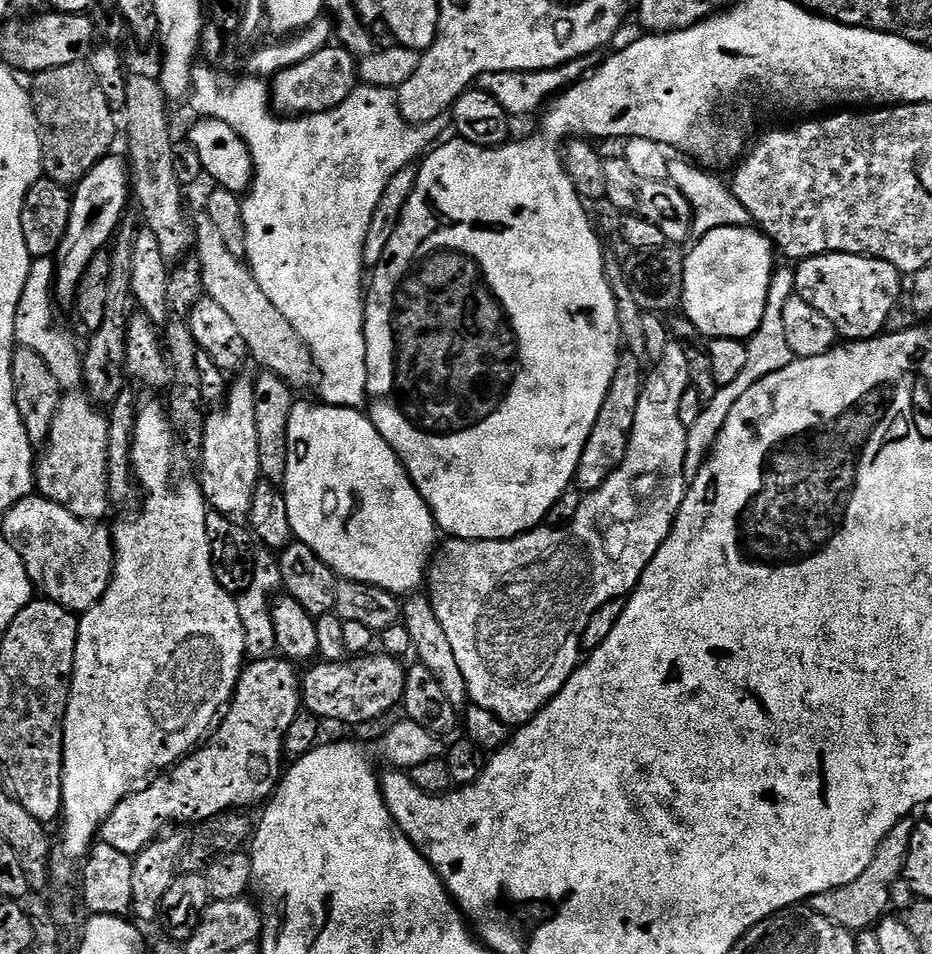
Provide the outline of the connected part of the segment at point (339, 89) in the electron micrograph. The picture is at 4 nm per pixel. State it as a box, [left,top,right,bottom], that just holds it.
[270,46,358,117]

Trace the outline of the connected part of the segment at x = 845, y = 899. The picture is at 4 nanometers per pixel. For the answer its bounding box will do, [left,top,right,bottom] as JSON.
[806,820,913,934]

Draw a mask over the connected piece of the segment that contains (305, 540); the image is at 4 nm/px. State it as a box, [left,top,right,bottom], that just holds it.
[282,399,438,598]

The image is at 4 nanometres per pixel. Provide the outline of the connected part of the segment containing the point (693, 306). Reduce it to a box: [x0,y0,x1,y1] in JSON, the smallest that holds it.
[682,225,776,339]

